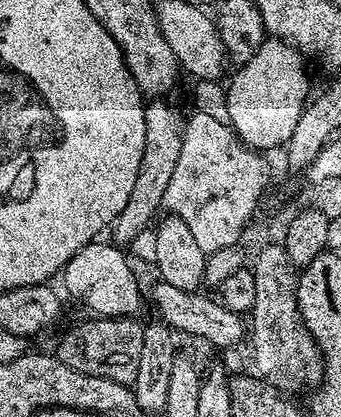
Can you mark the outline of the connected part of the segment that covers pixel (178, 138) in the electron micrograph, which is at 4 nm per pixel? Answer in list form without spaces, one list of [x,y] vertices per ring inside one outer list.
[[[153,101],[146,106],[143,161],[139,161],[139,174],[135,176],[135,185],[131,189],[131,197],[127,197],[127,205],[123,205],[123,213],[119,213],[119,217],[114,219],[111,224],[111,232],[113,231],[115,237],[113,239],[121,245],[132,244],[133,238],[139,233],[150,230],[151,224],[158,218],[157,210],[160,212],[163,207],[163,193],[167,193],[167,184],[171,181],[171,173],[175,173],[175,165],[179,162],[179,149],[183,149],[186,120],[171,104],[161,102],[165,101]]]

